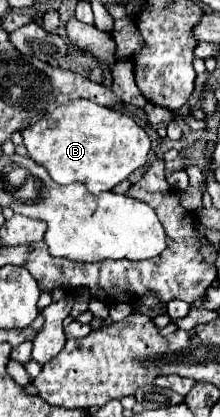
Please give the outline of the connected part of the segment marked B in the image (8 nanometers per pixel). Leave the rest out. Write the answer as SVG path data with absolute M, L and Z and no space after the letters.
M89 99L69 101L69 105L59 105L45 113L35 125L23 131L23 143L29 157L47 167L53 181L61 185L83 181L93 195L111 191L125 181L135 169L147 163L151 151L151 139L143 127L121 111Z

